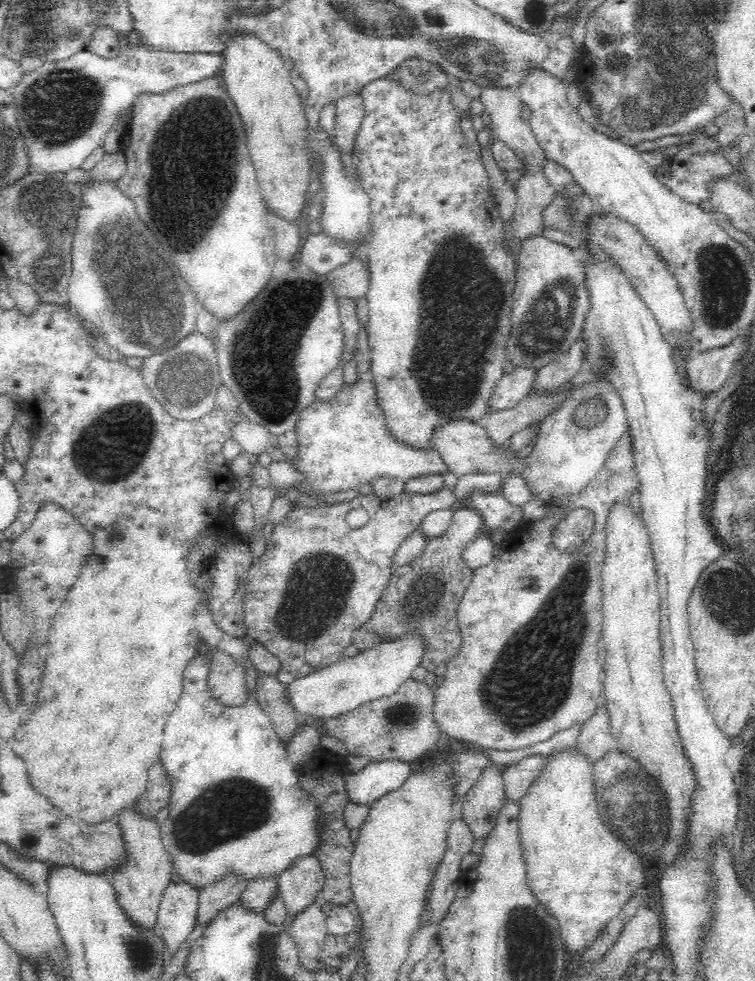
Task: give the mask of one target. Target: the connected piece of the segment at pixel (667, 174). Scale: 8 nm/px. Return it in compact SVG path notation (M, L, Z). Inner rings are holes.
M701 135L692 142L683 142L676 156L661 155L652 172L669 192L676 194L687 203L702 204L712 198L710 190L718 180L733 178L734 168L726 160L724 153L714 135Z

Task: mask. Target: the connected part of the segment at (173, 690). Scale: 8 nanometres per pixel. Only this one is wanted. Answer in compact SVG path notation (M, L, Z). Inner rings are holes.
M120 518L114 522L112 528L94 532L95 550L84 563L82 572L74 586L68 591L60 610L53 616L53 623L49 630L47 644L44 649L43 676L36 692L36 703L30 708L20 710L20 726L16 730L14 747L21 752L18 756L24 763L24 771L34 791L50 801L52 806L60 811L60 815L70 816L73 820L82 821L90 826L104 821L116 820L116 812L130 808L134 798L138 798L148 784L150 764L158 760L160 742L164 736L164 727L170 714L176 709L175 703L180 699L182 692L182 678L186 664L196 656L197 642L201 638L194 623L194 604L199 599L200 593L194 591L195 583L199 582L199 575L187 568L188 555L182 556L174 550L174 544L158 534L150 532L150 528L142 528L142 524L152 524L152 518L134 520L134 518Z

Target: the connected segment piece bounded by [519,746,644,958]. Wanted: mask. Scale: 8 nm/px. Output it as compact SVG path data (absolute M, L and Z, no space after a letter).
M574 746L553 752L547 759L546 770L519 800L519 837L528 887L538 903L558 921L562 947L572 958L590 947L608 922L620 914L632 895L640 891L644 874L640 860L636 860L634 854L630 854L630 848L610 833L607 821L598 812L592 785L593 764L584 759L584 755L580 755Z

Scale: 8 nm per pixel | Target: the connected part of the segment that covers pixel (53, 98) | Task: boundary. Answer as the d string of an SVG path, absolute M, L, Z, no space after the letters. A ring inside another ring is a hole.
M129 44L112 58L98 56L86 47L64 60L48 61L34 72L25 73L12 89L16 107L16 122L24 138L28 154L28 170L68 173L78 169L91 152L103 144L105 134L118 120L122 111L132 108L136 97L142 93L162 94L176 87L202 82L221 76L225 63L221 53L160 52L150 47Z

